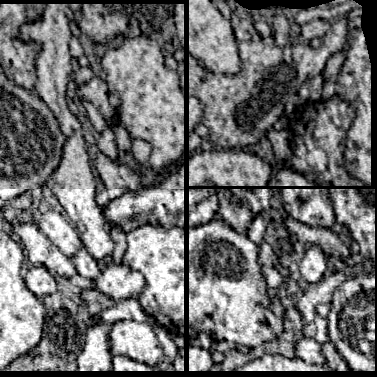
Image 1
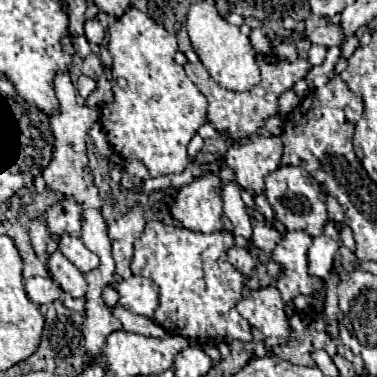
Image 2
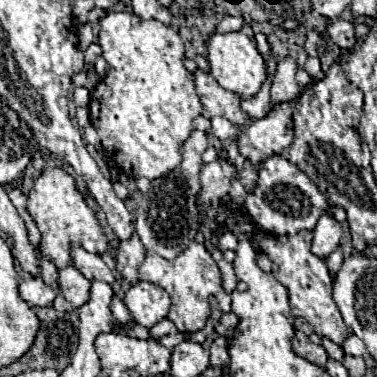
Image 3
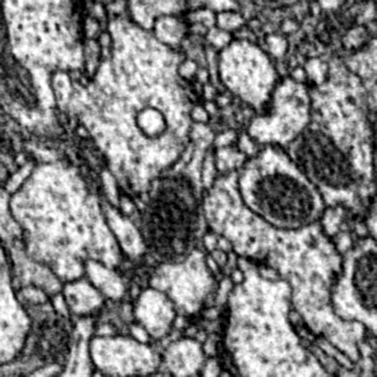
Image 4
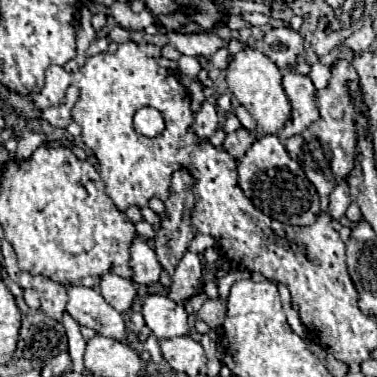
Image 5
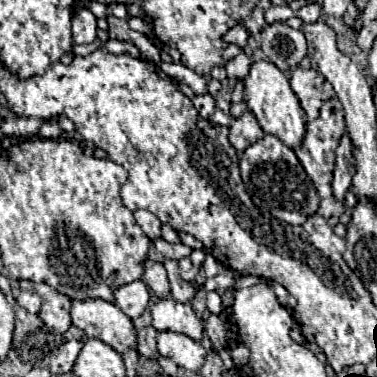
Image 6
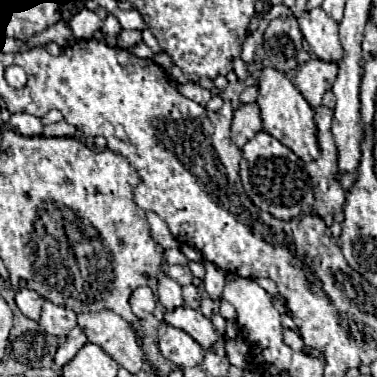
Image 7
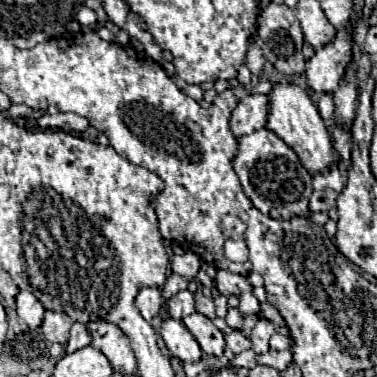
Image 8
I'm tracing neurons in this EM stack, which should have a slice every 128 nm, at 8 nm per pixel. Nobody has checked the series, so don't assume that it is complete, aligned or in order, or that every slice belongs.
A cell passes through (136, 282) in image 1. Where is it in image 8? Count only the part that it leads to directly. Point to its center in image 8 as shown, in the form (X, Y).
(212, 341)

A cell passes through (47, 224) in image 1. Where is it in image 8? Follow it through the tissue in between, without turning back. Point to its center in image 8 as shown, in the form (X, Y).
(149, 301)

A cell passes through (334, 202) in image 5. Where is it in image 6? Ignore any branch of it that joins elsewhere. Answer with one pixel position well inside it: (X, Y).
(346, 167)

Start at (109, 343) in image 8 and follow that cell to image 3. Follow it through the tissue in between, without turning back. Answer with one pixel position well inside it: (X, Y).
(75, 287)

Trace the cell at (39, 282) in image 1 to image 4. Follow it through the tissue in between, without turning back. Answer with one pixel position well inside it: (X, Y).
(34, 295)

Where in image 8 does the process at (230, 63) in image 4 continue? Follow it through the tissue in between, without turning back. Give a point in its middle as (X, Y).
(292, 114)

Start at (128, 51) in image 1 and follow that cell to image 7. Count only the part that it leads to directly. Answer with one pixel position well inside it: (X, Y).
(190, 169)

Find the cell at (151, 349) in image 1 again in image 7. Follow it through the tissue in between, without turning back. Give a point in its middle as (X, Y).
(92, 370)

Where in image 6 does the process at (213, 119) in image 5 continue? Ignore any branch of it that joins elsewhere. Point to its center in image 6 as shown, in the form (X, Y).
(206, 106)

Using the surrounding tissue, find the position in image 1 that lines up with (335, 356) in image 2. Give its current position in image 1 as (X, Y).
(333, 349)

